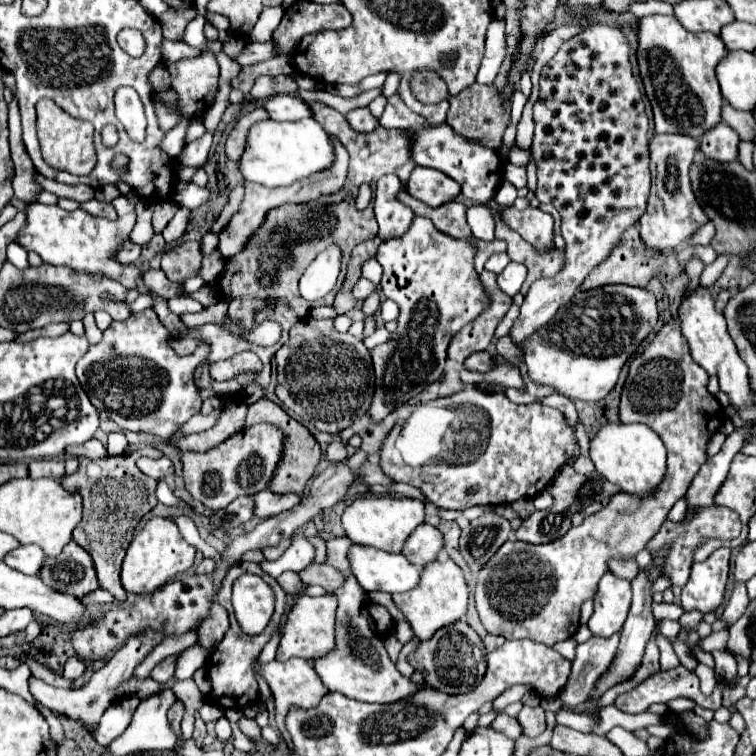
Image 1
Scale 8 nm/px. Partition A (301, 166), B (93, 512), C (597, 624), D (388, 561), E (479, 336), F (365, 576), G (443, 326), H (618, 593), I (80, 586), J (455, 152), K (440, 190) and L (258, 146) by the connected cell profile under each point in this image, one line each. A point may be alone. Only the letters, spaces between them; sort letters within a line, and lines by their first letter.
A L
B
C H
D F
E
G
I
J
K

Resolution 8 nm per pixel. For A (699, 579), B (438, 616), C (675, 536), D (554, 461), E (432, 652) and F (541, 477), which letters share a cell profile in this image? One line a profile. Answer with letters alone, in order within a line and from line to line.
A
B
C
D F
E

